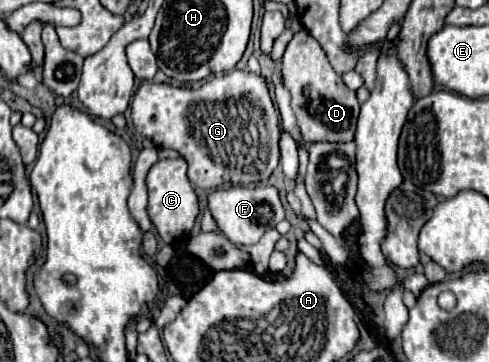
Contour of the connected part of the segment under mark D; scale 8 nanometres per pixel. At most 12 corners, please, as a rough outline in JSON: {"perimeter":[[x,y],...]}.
{"perimeter":[[301,29],[281,63],[307,143],[351,141],[359,101]]}

